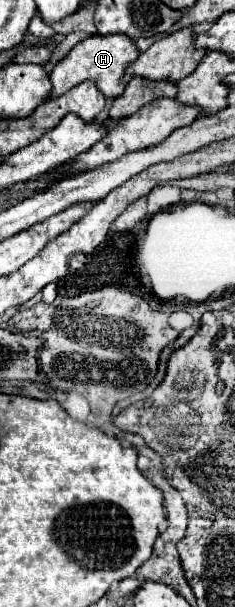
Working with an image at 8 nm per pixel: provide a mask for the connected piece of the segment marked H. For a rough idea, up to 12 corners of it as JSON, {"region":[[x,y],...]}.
{"region":[[127,35],[83,39],[59,61],[49,99],[91,79],[105,99],[129,83]]}

